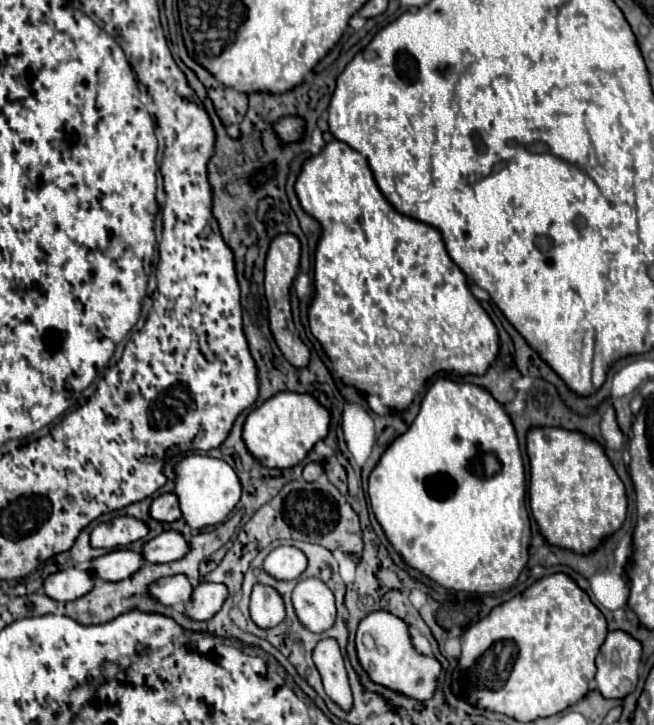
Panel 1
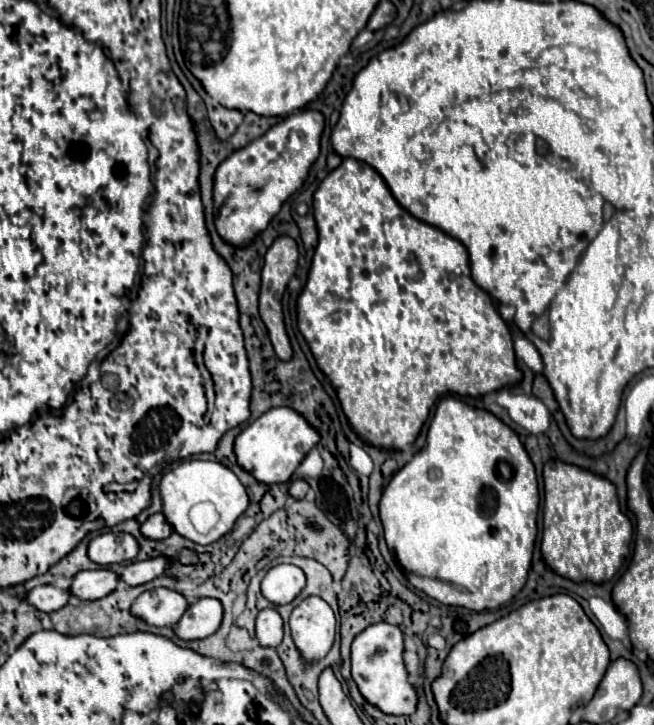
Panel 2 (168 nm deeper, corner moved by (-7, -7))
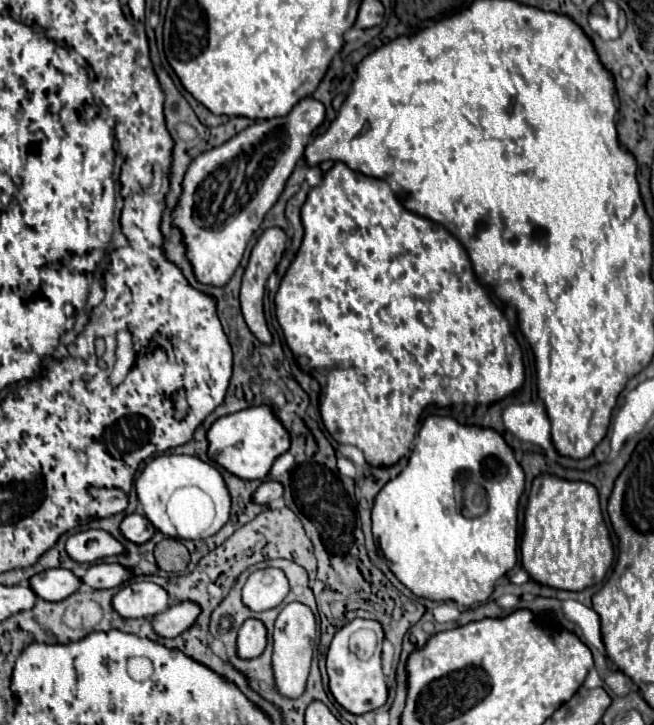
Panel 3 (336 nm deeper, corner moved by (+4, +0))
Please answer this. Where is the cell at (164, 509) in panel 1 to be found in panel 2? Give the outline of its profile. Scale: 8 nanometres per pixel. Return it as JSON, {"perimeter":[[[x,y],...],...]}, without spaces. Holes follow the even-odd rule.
{"perimeter":[[[154,513],[154,515],[150,515],[150,517],[140,525],[140,533],[142,533],[146,539],[162,541],[162,539],[166,539],[166,537],[172,533],[172,527],[168,527],[168,521],[164,519],[162,513]]]}

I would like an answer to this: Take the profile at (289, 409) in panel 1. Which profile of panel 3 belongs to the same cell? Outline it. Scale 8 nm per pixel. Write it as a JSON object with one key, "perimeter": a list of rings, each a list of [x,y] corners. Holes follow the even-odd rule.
{"perimeter":[[[251,406],[247,410],[219,418],[207,432],[209,440],[209,458],[221,464],[227,472],[243,480],[263,480],[273,462],[289,450],[291,436],[287,428],[279,422],[271,406]]]}

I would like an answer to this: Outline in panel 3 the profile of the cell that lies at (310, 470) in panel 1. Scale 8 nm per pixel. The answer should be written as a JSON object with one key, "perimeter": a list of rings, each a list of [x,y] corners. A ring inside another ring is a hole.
{"perimeter":[[[267,480],[267,482],[263,482],[263,484],[257,488],[257,492],[253,494],[253,500],[259,502],[259,504],[271,504],[273,500],[277,500],[277,498],[281,498],[281,496],[283,496],[281,482],[277,482],[277,480]]]}

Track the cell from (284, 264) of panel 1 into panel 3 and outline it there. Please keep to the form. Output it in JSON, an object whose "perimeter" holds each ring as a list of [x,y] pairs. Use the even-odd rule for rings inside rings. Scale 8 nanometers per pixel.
{"perimeter":[[[267,228],[261,238],[257,240],[257,244],[253,246],[253,252],[251,252],[251,258],[249,258],[249,264],[245,268],[245,274],[243,274],[243,286],[241,286],[241,310],[243,310],[243,316],[245,316],[245,322],[249,326],[249,330],[255,334],[255,338],[263,344],[271,344],[271,332],[267,328],[267,320],[265,320],[265,314],[263,314],[263,294],[265,294],[265,284],[267,284],[267,278],[269,274],[277,268],[283,252],[285,252],[285,246],[287,246],[287,236],[281,228]]]}

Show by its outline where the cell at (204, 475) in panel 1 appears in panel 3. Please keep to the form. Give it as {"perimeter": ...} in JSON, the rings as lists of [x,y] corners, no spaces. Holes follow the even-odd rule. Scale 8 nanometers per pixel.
{"perimeter":[[[165,454],[165,456],[157,456],[153,458],[153,462],[149,462],[145,466],[145,470],[141,472],[141,476],[137,478],[135,482],[135,490],[137,490],[137,496],[139,496],[139,502],[143,504],[143,510],[145,510],[145,516],[151,520],[151,524],[163,532],[165,536],[169,538],[179,538],[179,532],[177,528],[171,524],[169,516],[167,516],[167,502],[171,498],[171,494],[177,490],[177,488],[183,488],[183,486],[197,486],[201,488],[203,492],[207,492],[215,504],[215,518],[211,522],[211,526],[207,530],[201,532],[199,538],[209,538],[213,534],[217,534],[225,522],[229,520],[229,508],[231,508],[231,500],[229,500],[229,490],[225,488],[225,480],[223,476],[219,474],[219,470],[203,460],[199,460],[197,456],[185,456],[185,454]]]}

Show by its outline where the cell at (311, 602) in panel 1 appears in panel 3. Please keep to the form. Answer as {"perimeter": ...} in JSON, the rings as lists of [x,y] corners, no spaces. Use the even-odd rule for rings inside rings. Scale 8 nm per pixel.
{"perimeter":[[[291,602],[279,612],[275,620],[275,630],[273,630],[273,672],[275,672],[277,690],[283,696],[297,698],[305,690],[305,682],[311,668],[315,636],[317,636],[317,620],[307,604]]]}

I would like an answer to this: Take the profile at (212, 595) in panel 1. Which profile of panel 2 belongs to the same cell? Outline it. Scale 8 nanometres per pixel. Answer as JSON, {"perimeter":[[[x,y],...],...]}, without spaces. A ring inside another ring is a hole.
{"perimeter":[[[204,597],[186,609],[182,619],[174,625],[174,633],[184,641],[206,639],[220,627],[220,621],[222,621],[220,601]]]}

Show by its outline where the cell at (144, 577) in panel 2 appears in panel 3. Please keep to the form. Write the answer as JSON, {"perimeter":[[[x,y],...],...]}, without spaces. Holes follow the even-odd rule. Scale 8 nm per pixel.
{"perimeter":[[[95,564],[87,570],[87,574],[81,578],[91,588],[103,590],[103,588],[117,588],[127,582],[131,570],[121,564]]]}

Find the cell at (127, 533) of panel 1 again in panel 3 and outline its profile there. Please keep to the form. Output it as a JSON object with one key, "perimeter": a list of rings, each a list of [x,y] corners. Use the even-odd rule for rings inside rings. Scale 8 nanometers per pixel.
{"perimeter":[[[85,530],[69,536],[65,550],[77,562],[95,562],[99,558],[117,556],[125,548],[105,530]]]}

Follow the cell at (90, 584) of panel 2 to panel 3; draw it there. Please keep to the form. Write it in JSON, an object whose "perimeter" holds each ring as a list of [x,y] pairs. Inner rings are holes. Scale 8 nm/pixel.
{"perimeter":[[[51,568],[41,574],[35,574],[29,580],[29,584],[39,598],[49,602],[59,602],[81,588],[81,578],[77,578],[73,572],[65,568]]]}

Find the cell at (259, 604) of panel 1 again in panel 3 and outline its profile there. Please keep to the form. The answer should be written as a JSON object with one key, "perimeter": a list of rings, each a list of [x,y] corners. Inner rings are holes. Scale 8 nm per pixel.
{"perimeter":[[[247,618],[239,630],[237,654],[241,658],[255,658],[267,646],[267,628],[257,618]]]}

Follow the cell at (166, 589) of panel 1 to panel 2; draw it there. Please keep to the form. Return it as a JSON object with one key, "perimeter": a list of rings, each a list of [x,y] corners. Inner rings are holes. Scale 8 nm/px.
{"perimeter":[[[160,587],[138,595],[130,607],[130,613],[148,625],[172,627],[178,623],[178,619],[184,615],[186,609],[188,603],[180,593]]]}

